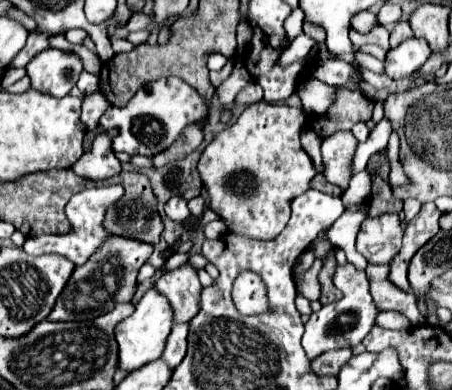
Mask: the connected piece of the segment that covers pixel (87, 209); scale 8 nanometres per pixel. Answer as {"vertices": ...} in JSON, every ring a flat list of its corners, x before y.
{"vertices":[[107,185,107,187,93,187,93,189,83,189,81,193,73,195,71,201,65,206,66,216,73,223,73,231,69,235,39,235,39,237,27,237,23,243,23,251,29,255,45,255,45,253,57,253,73,261,75,265,85,263,93,251,107,239,107,231,101,227,105,219,107,207,115,204,117,199,121,199,123,187,121,185]]}

